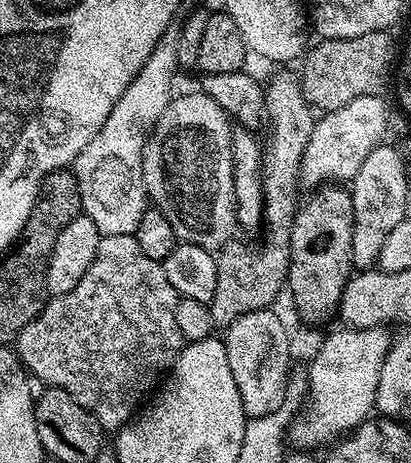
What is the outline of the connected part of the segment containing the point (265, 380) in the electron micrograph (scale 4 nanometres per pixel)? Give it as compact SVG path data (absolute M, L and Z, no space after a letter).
M272 308L259 311L247 311L247 315L239 315L235 323L231 323L223 333L227 347L227 363L231 367L231 375L235 375L235 387L239 387L239 399L243 399L243 411L246 418L271 415L283 403L291 366L289 366L289 333L285 325L273 314Z

